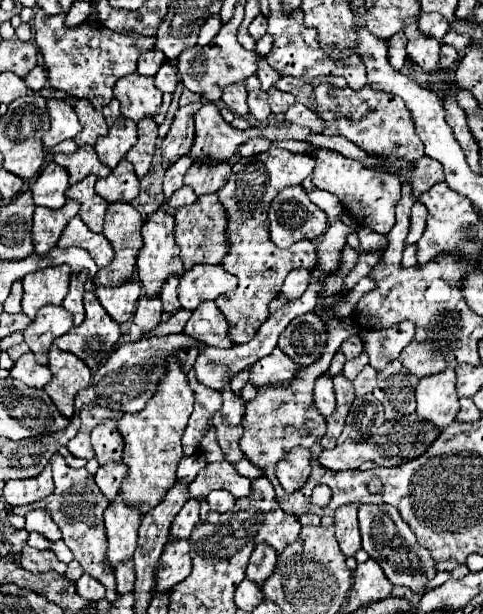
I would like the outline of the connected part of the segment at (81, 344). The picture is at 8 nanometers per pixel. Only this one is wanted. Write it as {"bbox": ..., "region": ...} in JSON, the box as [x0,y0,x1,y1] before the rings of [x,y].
{"bbox":[55,292,121,372],"region":[[[93,292],[85,294],[85,320],[55,340],[57,348],[75,354],[93,372],[107,360],[121,338],[121,326],[105,314],[105,308]]]}

